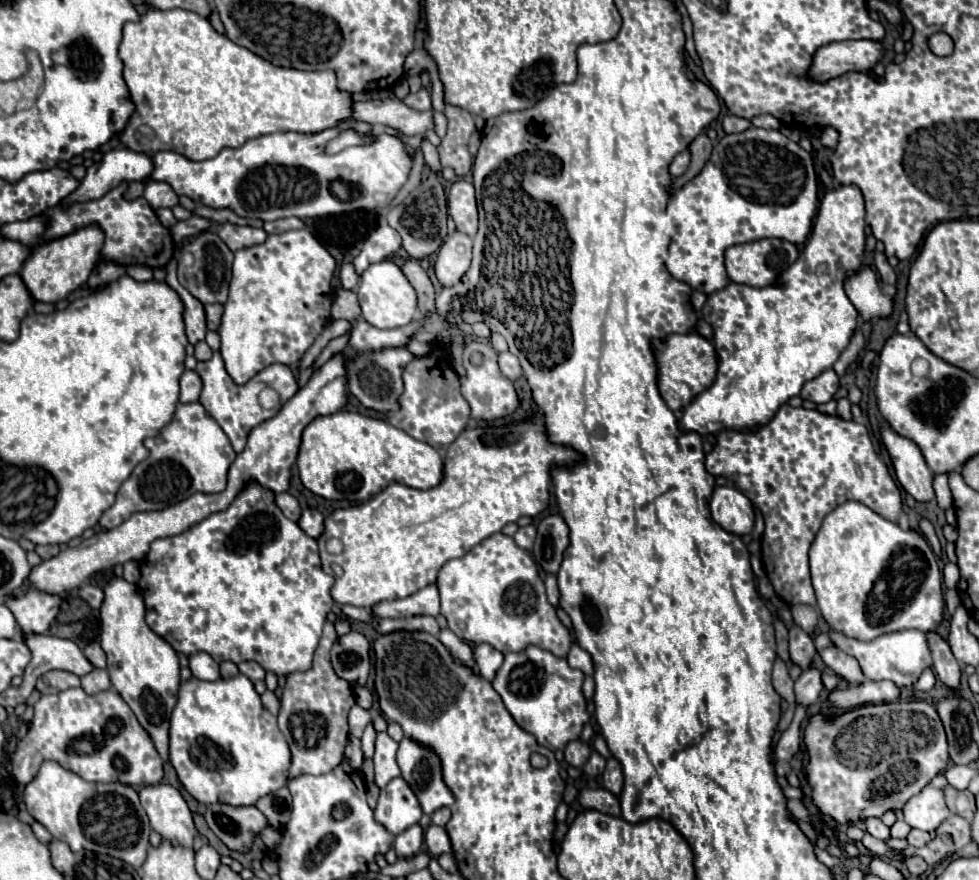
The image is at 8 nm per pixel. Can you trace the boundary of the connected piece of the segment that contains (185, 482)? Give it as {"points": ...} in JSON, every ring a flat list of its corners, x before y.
{"points":[[177,403,175,415,157,437,143,441,151,457,141,461,131,477,119,487,115,503,101,515,99,525,113,529,129,519,137,511,159,511,167,509,195,493,221,493,227,487,227,473,235,461,235,451,229,437,219,423,203,409,201,403]]}

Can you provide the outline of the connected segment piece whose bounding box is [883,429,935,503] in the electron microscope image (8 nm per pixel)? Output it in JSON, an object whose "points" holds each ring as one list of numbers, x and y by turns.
{"points":[[885,429,883,441,901,487,919,503,935,499,933,473,931,469,927,469,927,463,919,453,919,447,913,441,907,441,905,437,891,433,891,429]]}

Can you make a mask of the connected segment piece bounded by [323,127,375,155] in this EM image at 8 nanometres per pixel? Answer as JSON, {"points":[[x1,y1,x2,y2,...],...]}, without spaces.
{"points":[[347,127,347,129,341,129,335,139,327,141,325,147,323,147,323,151,325,151,327,155,335,155,335,153,347,149,347,147,353,147,353,145,371,145,373,141,375,141,375,139,373,139,371,133,365,135,365,133,361,133,361,131,355,131,353,127]]}

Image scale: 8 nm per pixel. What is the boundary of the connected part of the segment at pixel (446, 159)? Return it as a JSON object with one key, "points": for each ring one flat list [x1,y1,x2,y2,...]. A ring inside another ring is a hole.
{"points":[[447,105,445,115,449,119,449,129,439,145,441,165,453,167,457,177,465,177,467,173,471,173,473,167,473,157,467,151,467,141,475,131,473,115,467,109,455,105]]}

